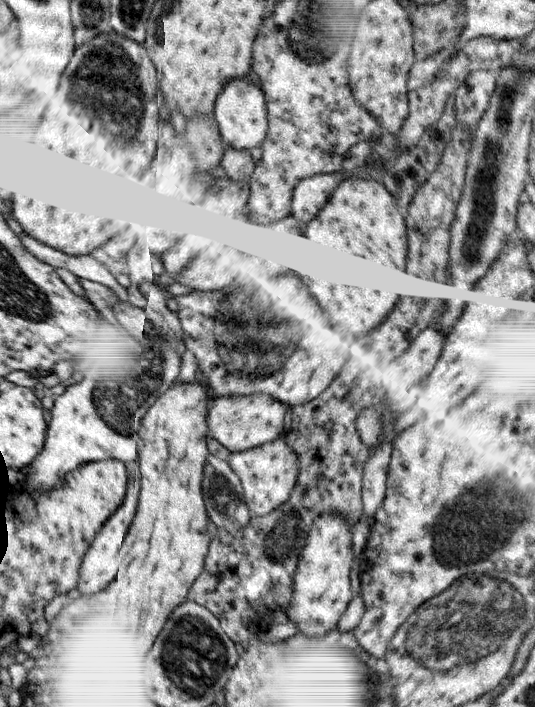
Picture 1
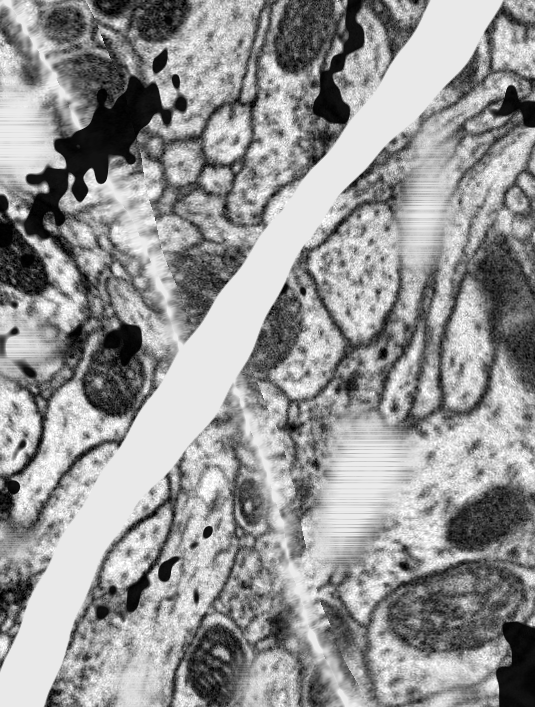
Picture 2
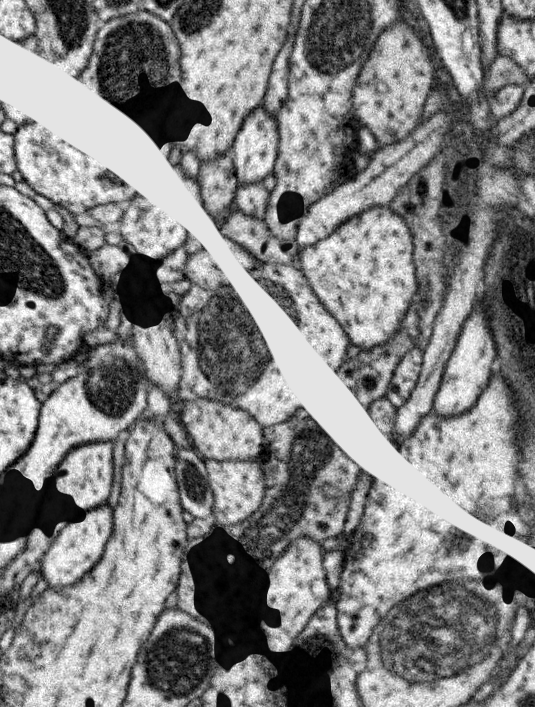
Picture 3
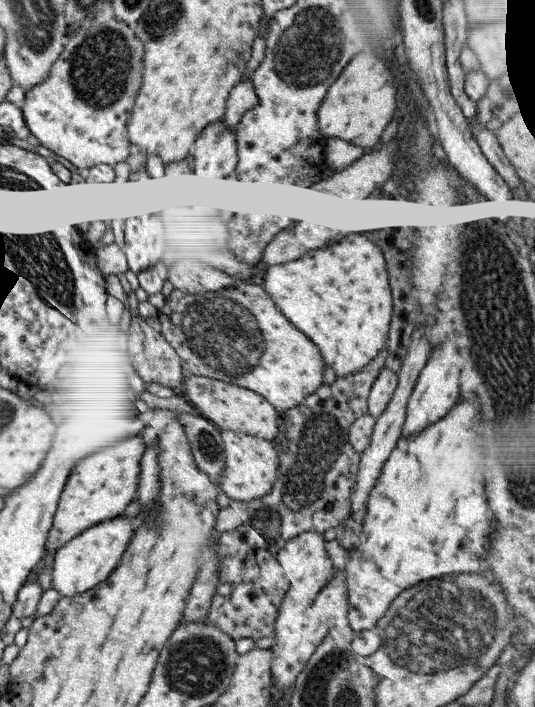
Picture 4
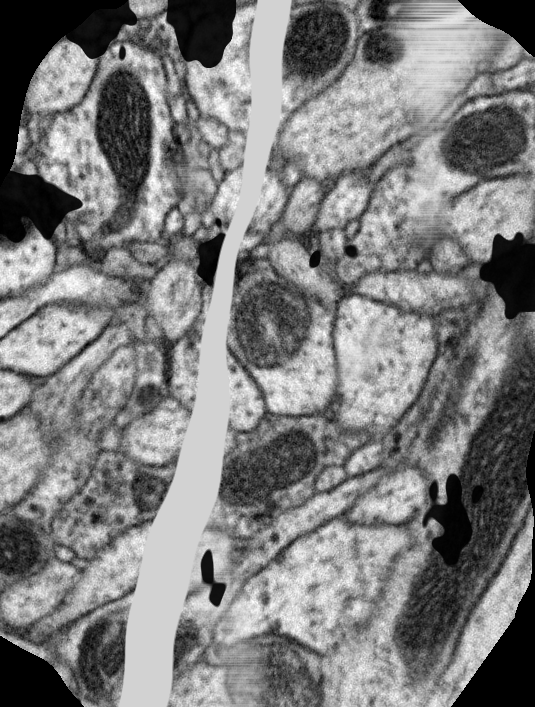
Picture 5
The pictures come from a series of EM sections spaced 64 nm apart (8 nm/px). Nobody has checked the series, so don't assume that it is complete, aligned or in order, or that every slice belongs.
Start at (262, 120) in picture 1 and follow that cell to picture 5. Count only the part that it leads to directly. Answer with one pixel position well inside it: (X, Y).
(346, 202)

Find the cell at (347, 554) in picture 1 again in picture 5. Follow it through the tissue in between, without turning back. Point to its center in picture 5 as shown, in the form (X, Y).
(136, 554)

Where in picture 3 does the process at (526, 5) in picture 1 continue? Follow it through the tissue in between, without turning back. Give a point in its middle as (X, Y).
(532, 44)

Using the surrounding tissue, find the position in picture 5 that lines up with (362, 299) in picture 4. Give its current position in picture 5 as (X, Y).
(399, 369)

